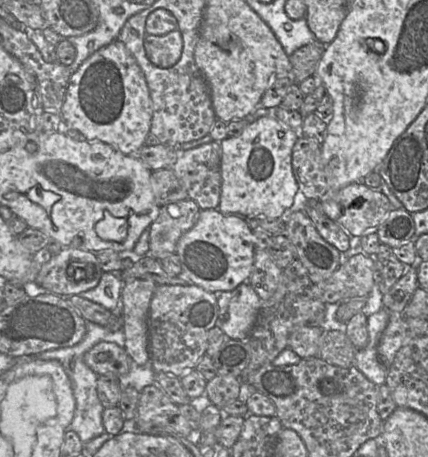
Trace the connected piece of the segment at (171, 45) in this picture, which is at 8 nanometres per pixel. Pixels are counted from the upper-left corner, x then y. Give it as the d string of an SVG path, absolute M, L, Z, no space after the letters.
M147 17L144 48L153 65L170 68L178 62L182 54L182 38L177 29L168 34L155 35L154 20L150 21L150 17Z

